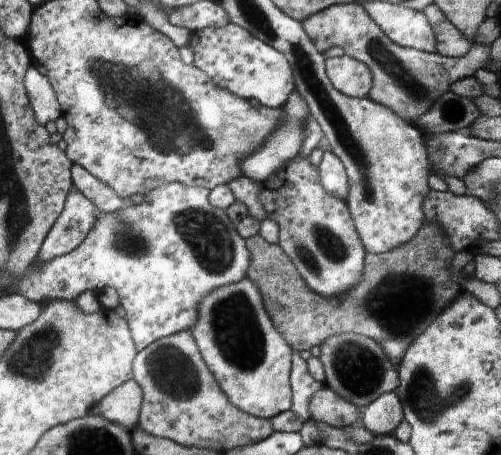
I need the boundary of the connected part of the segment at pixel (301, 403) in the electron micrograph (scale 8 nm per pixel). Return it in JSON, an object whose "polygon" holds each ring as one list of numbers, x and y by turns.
{"polygon":[[292,350,290,368,290,387,292,388,291,410,303,421,311,418,309,412,310,398,323,384,317,382,308,371,307,361,299,351]]}

